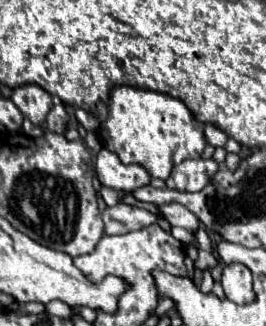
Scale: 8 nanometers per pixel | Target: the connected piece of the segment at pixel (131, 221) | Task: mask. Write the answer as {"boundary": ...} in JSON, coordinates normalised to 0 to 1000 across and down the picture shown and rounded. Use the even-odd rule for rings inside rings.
{"boundary":[[[447,592],[447,617],[425,635],[402,635],[387,647],[387,684],[395,684],[395,721],[470,721],[515,702],[538,702],[568,684],[598,684],[620,709],[635,709],[635,684],[620,672],[598,672],[590,660],[508,635],[508,629],[477,629],[455,617],[462,592]]]}

